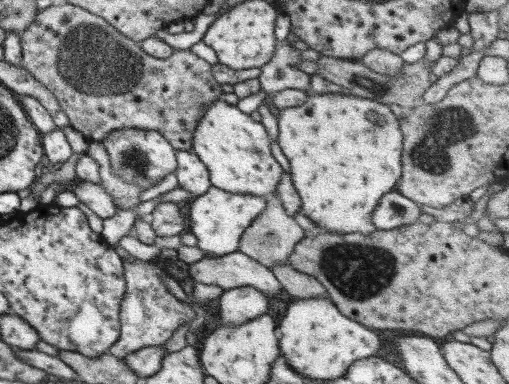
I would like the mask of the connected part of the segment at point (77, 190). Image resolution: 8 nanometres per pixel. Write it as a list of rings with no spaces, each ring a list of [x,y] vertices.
[[[76,180],[67,188],[75,194],[79,202],[84,203],[102,220],[111,218],[117,210],[112,197],[99,184]]]

